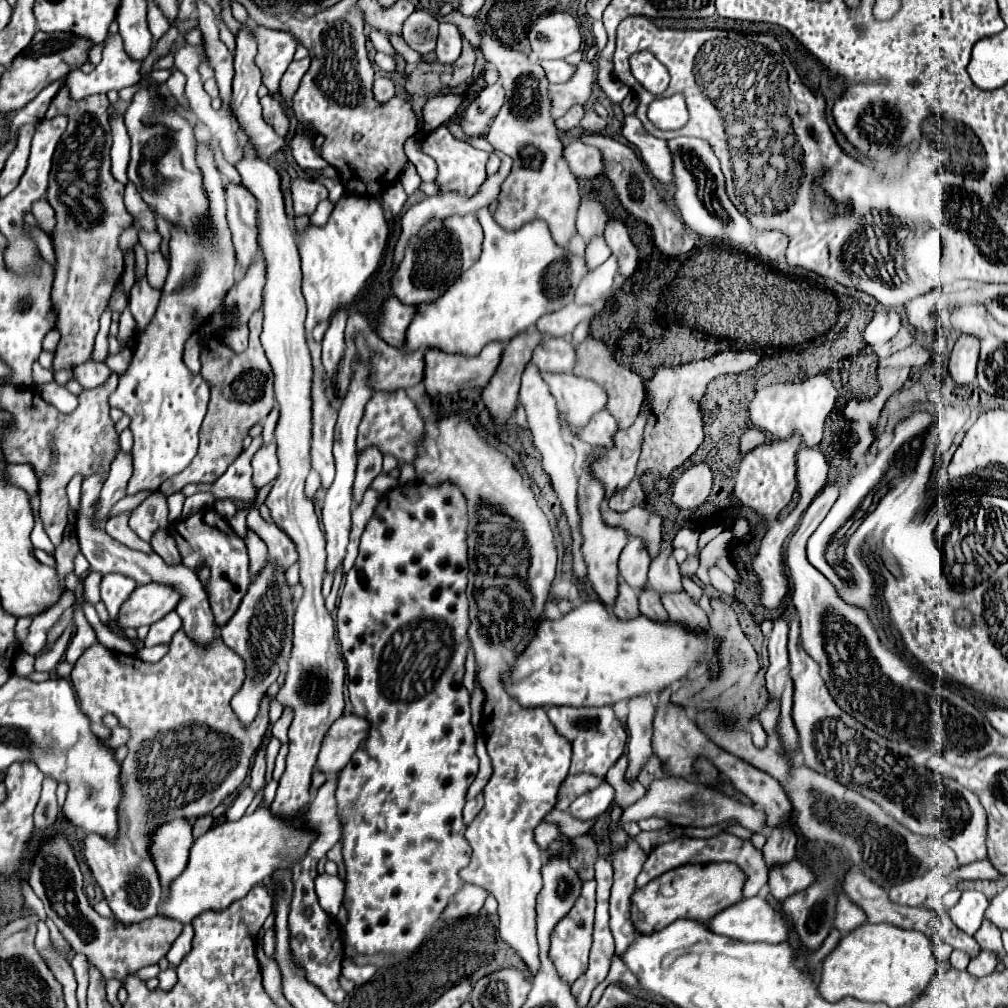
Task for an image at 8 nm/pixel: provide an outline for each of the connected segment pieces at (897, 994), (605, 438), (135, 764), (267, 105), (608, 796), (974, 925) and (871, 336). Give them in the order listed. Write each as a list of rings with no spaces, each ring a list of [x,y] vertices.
[[[865,923],[845,935],[837,949],[823,961],[819,993],[831,1003],[841,1001],[843,997],[855,997],[869,1003],[903,1007],[925,993],[937,973],[937,967],[939,963],[927,935],[887,923]]]
[[[609,411],[599,413],[599,417],[595,417],[595,421],[591,421],[591,425],[587,425],[587,429],[581,431],[581,439],[589,445],[603,445],[607,449],[611,449],[615,445],[615,433],[619,431],[615,417]]]
[[[183,629],[175,633],[169,653],[159,663],[145,663],[135,655],[111,651],[105,645],[95,643],[85,649],[71,671],[73,689],[77,691],[81,711],[91,719],[91,731],[103,739],[111,737],[111,729],[103,723],[107,713],[113,713],[119,719],[119,725],[131,731],[131,739],[127,743],[129,755],[123,761],[123,785],[127,785],[127,805],[123,805],[123,837],[119,837],[119,845],[111,845],[99,837],[85,837],[83,841],[93,877],[121,925],[133,925],[141,919],[157,915],[157,907],[161,903],[159,877],[155,877],[155,865],[151,865],[151,857],[147,857],[147,829],[151,829],[151,825],[167,823],[171,817],[189,819],[211,813],[219,803],[233,795],[247,777],[251,757],[265,739],[269,717],[267,697],[263,697],[261,711],[251,723],[251,729],[243,729],[243,725],[239,725],[229,701],[235,691],[239,691],[243,677],[245,671],[241,657],[227,649],[221,639],[215,641],[215,645],[199,647],[183,633]]]
[[[263,97],[261,99],[261,105],[263,105],[263,119],[267,125],[271,125],[275,129],[275,133],[279,135],[285,135],[287,129],[289,129],[289,117],[285,115],[283,111],[283,105],[277,97]]]
[[[605,781],[603,785],[599,785],[597,789],[577,797],[571,805],[569,805],[569,815],[575,817],[575,819],[581,819],[581,821],[587,821],[587,819],[593,819],[597,815],[601,815],[603,811],[607,811],[607,807],[611,805],[615,797],[615,791],[613,787]]]
[[[965,891],[961,895],[959,903],[951,911],[947,911],[947,915],[951,917],[951,921],[961,931],[965,931],[967,935],[973,935],[981,927],[981,921],[983,921],[987,905],[989,905],[989,901],[987,901],[987,897],[983,893]]]
[[[877,307],[875,315],[871,319],[871,323],[865,327],[865,343],[871,347],[883,345],[889,339],[893,339],[897,335],[897,331],[903,325],[903,315],[895,309],[889,307]]]

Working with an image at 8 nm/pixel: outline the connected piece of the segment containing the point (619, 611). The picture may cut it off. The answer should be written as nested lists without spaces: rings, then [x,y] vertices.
[[[625,581],[619,583],[619,595],[615,599],[613,605],[613,613],[619,619],[631,619],[639,615],[639,607],[637,607],[637,591],[631,589]]]

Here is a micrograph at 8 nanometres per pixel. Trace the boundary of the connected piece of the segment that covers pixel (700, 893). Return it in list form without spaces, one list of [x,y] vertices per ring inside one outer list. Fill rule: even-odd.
[[[707,863],[707,865],[681,865],[677,869],[671,869],[651,881],[651,885],[645,885],[643,889],[635,891],[631,913],[635,913],[635,929],[639,929],[643,935],[655,933],[663,929],[665,925],[671,925],[677,919],[695,919],[701,923],[709,923],[711,917],[721,913],[723,909],[739,903],[743,899],[743,885],[747,877],[735,863]],[[669,883],[675,893],[671,897],[661,895],[661,885]]]

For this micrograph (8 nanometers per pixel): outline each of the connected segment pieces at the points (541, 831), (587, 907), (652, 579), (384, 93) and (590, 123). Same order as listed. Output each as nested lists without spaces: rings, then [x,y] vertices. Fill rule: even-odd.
[[[543,823],[543,825],[537,825],[535,827],[535,843],[541,847],[543,853],[547,851],[547,847],[551,843],[551,837],[555,837],[555,833],[559,833],[559,829],[555,825]]]
[[[595,879],[583,882],[579,903],[575,903],[575,909],[567,913],[567,917],[555,927],[555,933],[551,933],[551,957],[555,959],[557,967],[565,971],[565,981],[573,983],[579,975],[587,971],[589,965],[589,951],[593,945],[593,919],[595,919],[596,907],[596,881]]]
[[[665,539],[659,555],[653,559],[649,567],[649,587],[659,595],[665,591],[681,591],[681,571],[677,559],[673,559],[673,541]]]
[[[389,77],[377,79],[377,85],[373,85],[373,93],[377,101],[389,101],[395,95],[395,83]]]
[[[589,109],[581,121],[581,129],[585,133],[601,133],[605,129],[605,119],[601,119],[593,109]]]

